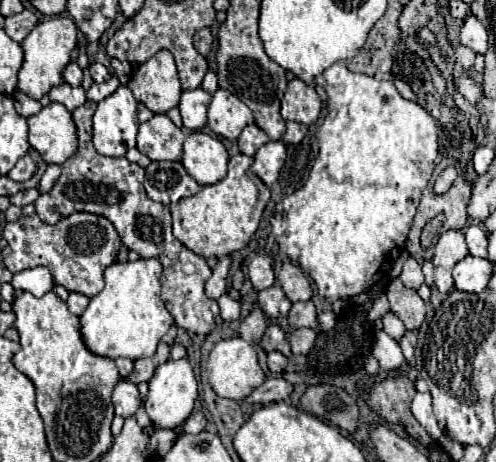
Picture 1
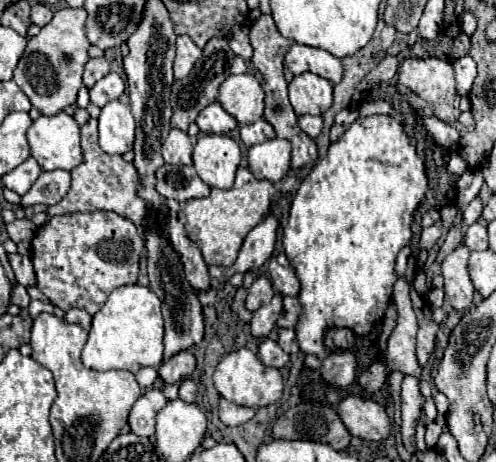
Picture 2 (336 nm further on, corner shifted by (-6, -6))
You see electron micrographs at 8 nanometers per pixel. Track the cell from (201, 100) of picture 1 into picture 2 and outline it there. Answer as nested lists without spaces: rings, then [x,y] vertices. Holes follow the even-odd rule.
[[[218,102],[208,104],[198,114],[196,124],[204,134],[228,134],[230,130],[236,128],[236,120]]]

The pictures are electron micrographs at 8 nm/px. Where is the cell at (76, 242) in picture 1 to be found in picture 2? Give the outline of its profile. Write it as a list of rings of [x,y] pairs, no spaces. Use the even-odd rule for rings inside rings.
[[[74,212],[52,216],[32,238],[32,264],[36,288],[58,308],[84,308],[96,314],[110,292],[124,284],[136,284],[138,260],[144,250],[140,230],[114,212]]]

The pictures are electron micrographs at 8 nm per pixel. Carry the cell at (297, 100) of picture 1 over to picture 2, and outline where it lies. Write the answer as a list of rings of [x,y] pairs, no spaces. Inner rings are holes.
[[[304,72],[290,82],[290,104],[298,116],[322,116],[332,106],[332,88],[328,80]]]

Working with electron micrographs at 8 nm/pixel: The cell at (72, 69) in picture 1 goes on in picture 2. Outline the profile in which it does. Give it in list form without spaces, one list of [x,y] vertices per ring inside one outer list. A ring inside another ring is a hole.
[[[92,58],[86,62],[86,68],[84,68],[84,84],[88,88],[92,88],[100,78],[104,78],[106,74],[110,72],[108,68],[108,62],[106,58]]]

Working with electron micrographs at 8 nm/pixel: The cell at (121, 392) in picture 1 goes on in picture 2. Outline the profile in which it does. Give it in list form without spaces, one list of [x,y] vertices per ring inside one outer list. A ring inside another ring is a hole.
[[[148,390],[144,392],[136,404],[132,406],[130,410],[130,418],[128,418],[128,424],[132,428],[132,432],[136,436],[146,436],[146,438],[152,438],[154,436],[154,416],[158,410],[162,410],[166,406],[166,398],[160,390]]]

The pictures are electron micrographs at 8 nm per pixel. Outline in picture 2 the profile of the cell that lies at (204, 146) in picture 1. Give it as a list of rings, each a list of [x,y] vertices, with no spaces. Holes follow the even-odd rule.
[[[202,134],[194,146],[194,168],[198,172],[198,176],[210,186],[210,188],[232,188],[234,184],[234,174],[236,168],[242,160],[240,156],[240,146],[224,134]]]

